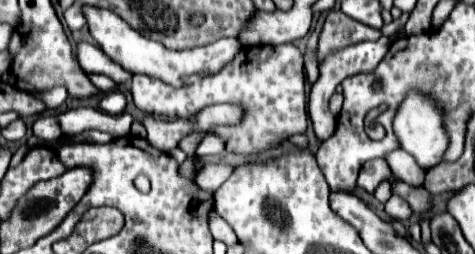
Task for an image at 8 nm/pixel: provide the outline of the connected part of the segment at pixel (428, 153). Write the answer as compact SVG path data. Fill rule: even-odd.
M410 90L406 94L406 100L400 102L396 116L392 120L392 128L400 148L406 150L410 156L414 156L414 160L424 172L444 162L444 152L448 150L448 132L446 132L444 116L446 116L444 106L432 94L422 90Z

